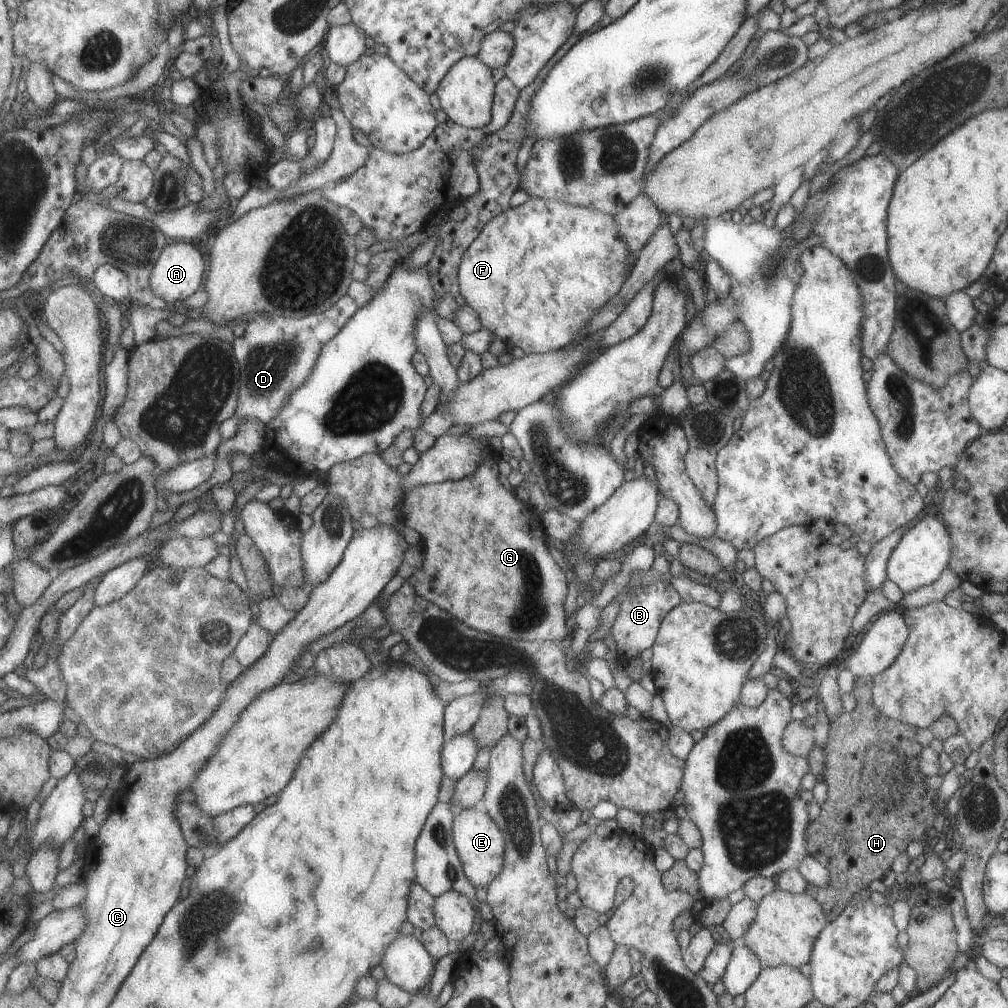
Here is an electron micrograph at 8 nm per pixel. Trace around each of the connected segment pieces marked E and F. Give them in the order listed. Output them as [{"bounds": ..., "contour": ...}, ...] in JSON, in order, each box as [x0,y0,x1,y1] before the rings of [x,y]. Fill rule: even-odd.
[{"bounds":[452,806,504,888],"contour":[[[479,806],[454,811],[452,818],[453,842],[461,866],[469,882],[477,888],[487,886],[500,872],[504,863],[504,838],[501,829]]]},{"bounds":[457,197,630,355],"contour":[[[531,197],[516,207],[507,207],[482,226],[477,238],[474,238],[465,249],[461,262],[457,267],[458,289],[466,304],[477,313],[482,328],[490,330],[494,336],[501,338],[507,345],[517,346],[526,355],[554,351],[563,349],[568,343],[571,343],[586,326],[588,320],[596,313],[596,310],[608,300],[611,300],[613,295],[617,294],[630,273],[627,265],[627,255],[629,253],[628,246],[625,244],[624,238],[619,234],[613,216],[609,213],[602,213],[592,208],[570,205],[561,201]]]}]

